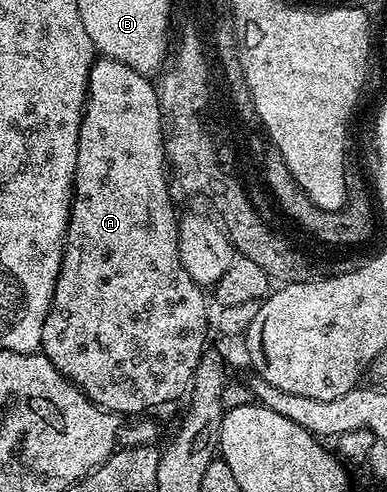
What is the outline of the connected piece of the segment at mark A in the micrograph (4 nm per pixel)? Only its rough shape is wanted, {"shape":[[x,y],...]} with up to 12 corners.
{"shape":[[98,56],[40,352],[109,413],[188,394],[207,293],[158,86]]}

